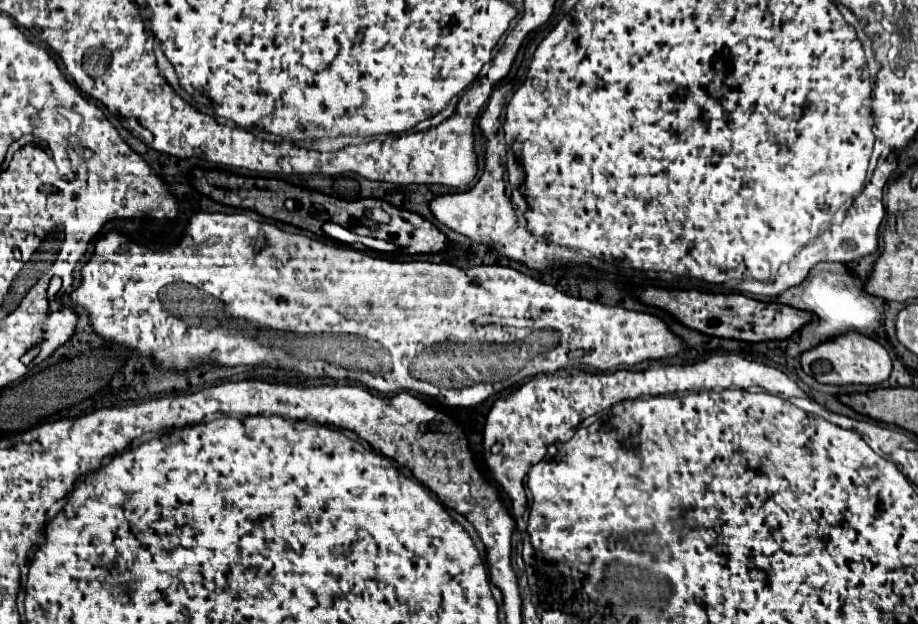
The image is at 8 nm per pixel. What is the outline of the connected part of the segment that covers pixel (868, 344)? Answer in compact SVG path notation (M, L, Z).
M842 334L842 338L830 338L830 342L822 342L800 356L802 368L806 374L816 378L822 384L836 384L836 386L846 386L846 384L866 384L866 386L876 386L884 380L888 380L892 372L892 358L888 350L864 336L864 334Z

